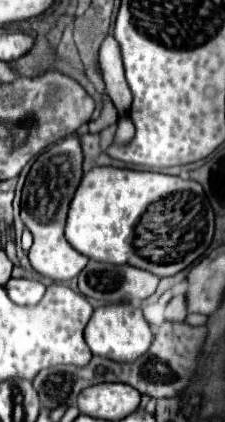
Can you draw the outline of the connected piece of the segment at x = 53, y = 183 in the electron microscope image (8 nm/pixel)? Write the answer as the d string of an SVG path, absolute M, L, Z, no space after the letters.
M76 134L52 144L42 154L38 154L38 158L34 160L34 164L26 176L26 182L24 182L24 190L22 190L20 216L22 216L24 226L34 236L34 244L28 252L30 264L38 274L42 274L44 278L50 278L54 282L66 282L66 280L78 276L78 272L82 272L82 268L88 262L88 258L84 254L80 254L78 250L74 250L70 246L70 242L64 235L68 206L74 198L74 192L76 192L80 180L82 180L82 158L84 158L82 146L80 146L80 140Z

